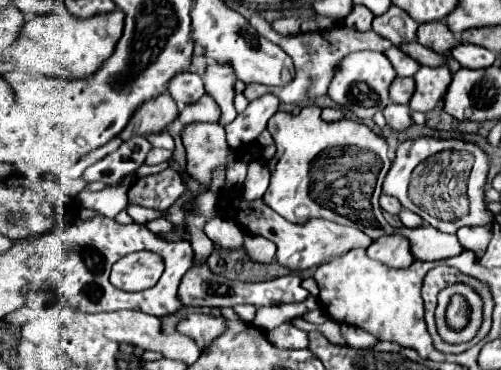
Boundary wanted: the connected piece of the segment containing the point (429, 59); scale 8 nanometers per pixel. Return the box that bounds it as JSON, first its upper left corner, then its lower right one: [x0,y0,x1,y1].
[397,42,445,68]

